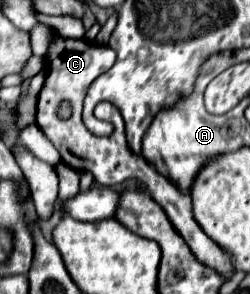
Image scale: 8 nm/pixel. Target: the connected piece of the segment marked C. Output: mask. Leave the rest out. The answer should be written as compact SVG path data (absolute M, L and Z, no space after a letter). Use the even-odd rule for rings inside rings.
M51 34L45 62L47 62L49 72L47 72L47 78L45 78L43 88L39 92L37 116L35 118L37 118L39 130L51 140L51 144L55 144L57 152L61 154L63 164L71 166L77 172L85 172L85 170L91 172L95 182L101 184L101 186L117 186L117 184L121 184L127 178L141 180L147 186L151 198L163 210L167 210L169 220L173 222L177 232L187 240L187 244L193 250L193 254L203 264L207 264L207 266L215 268L217 272L221 272L221 274L231 278L233 276L233 268L231 268L233 262L215 242L211 242L205 236L203 228L199 228L199 224L195 222L193 212L191 212L191 198L189 198L189 194L179 190L179 186L175 186L175 182L171 182L165 176L161 176L153 164L149 164L147 160L143 160L141 154L135 154L129 148L127 136L125 136L125 122L121 118L121 112L115 112L115 108L113 108L113 112L99 112L101 120L109 120L115 126L113 134L105 136L105 138L91 134L85 128L85 124L81 122L81 108L83 108L83 98L87 94L87 88L99 74L103 74L105 70L109 70L115 64L115 52L109 46L105 46L105 44L93 44L91 42L87 46L85 40L73 40L73 38L63 38L59 34ZM65 102L71 106L71 116L69 118L59 118L57 116L59 108Z

